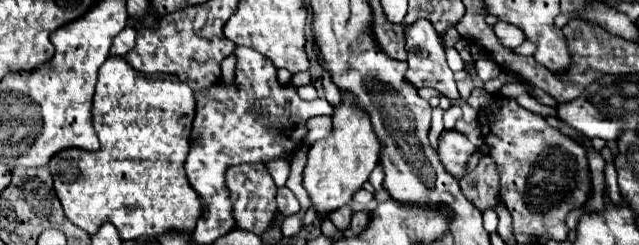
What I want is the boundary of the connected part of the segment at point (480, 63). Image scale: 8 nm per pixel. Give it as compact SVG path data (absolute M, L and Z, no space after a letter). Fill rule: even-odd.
M481 57L475 61L475 69L477 69L477 75L483 79L483 81L489 81L493 77L497 77L501 73L501 67L489 59L489 57Z

